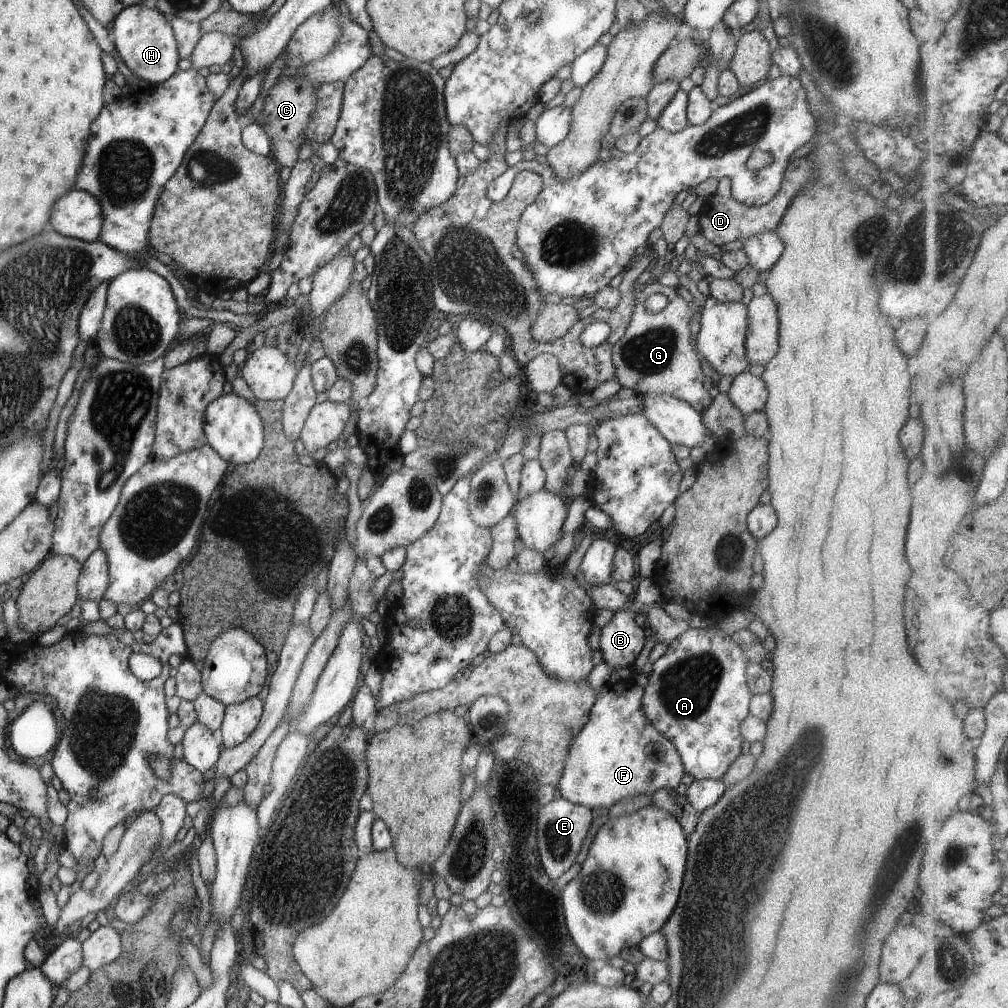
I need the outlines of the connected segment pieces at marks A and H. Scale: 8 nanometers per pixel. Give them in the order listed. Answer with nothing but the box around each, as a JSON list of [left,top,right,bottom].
[[641,626,751,780],[112,6,177,84]]

